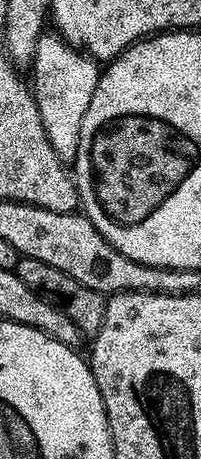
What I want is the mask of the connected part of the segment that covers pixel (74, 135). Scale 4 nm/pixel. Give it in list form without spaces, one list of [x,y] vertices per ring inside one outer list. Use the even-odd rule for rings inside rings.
[[[45,33],[38,37],[36,52],[30,64],[31,71],[30,86],[42,117],[42,129],[46,129],[50,145],[54,145],[54,153],[58,153],[66,165],[71,164],[78,153],[86,109],[90,109],[94,89],[102,74],[101,64],[83,50],[71,47],[59,33]]]

